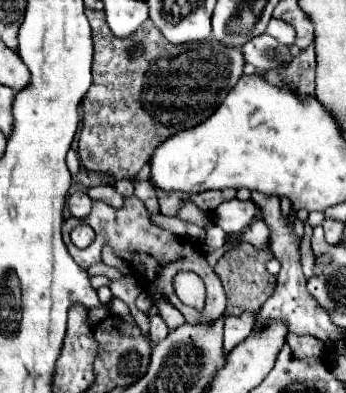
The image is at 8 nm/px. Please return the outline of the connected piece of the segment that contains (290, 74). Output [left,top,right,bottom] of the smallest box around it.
[265,45,317,95]

